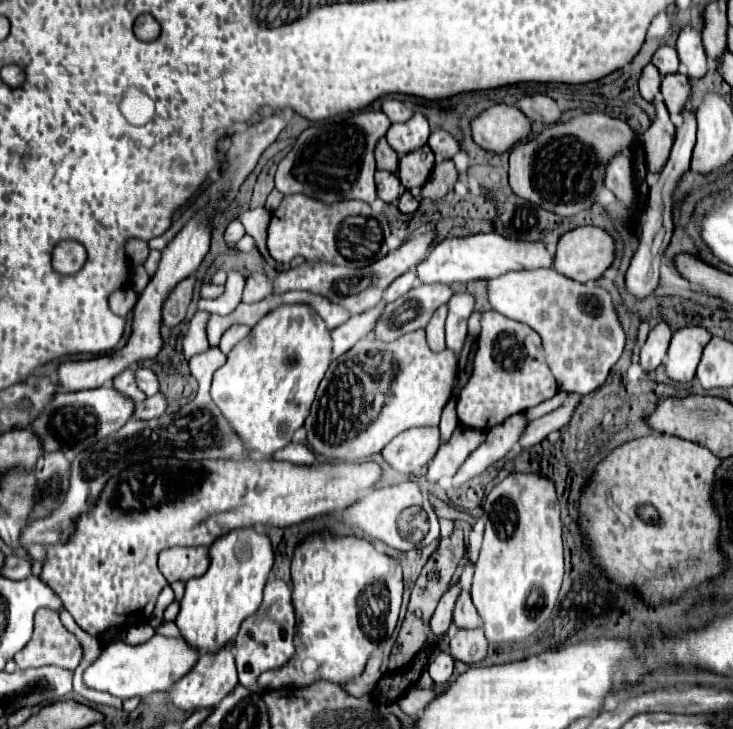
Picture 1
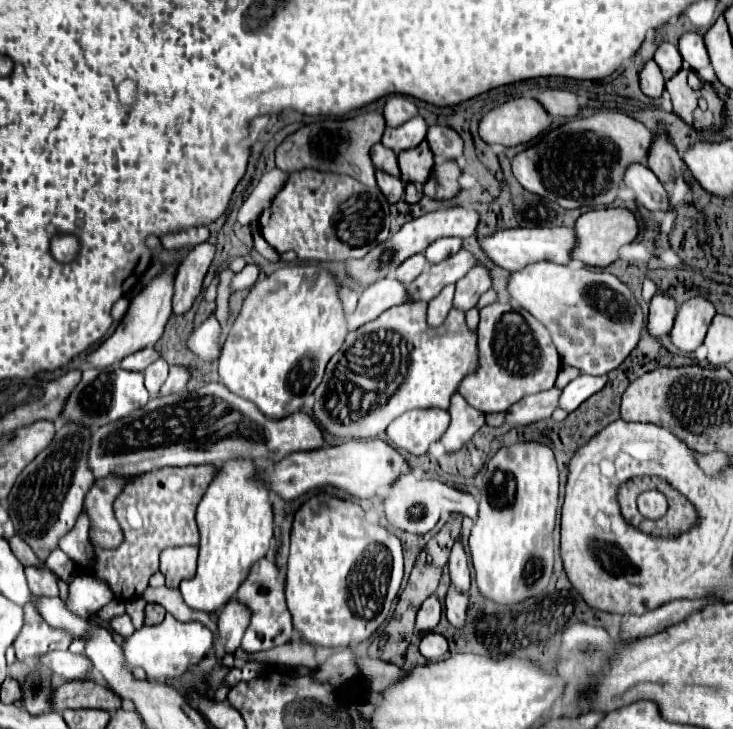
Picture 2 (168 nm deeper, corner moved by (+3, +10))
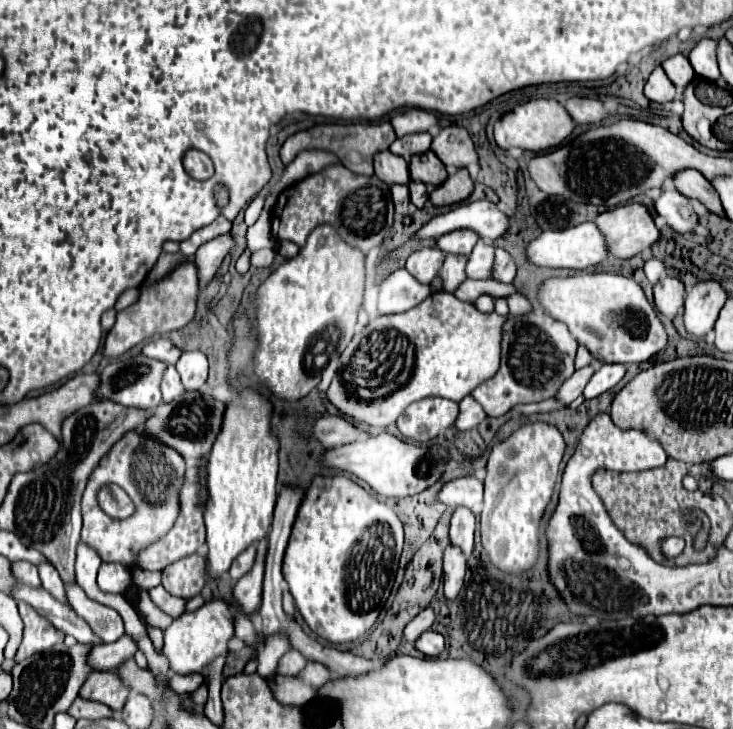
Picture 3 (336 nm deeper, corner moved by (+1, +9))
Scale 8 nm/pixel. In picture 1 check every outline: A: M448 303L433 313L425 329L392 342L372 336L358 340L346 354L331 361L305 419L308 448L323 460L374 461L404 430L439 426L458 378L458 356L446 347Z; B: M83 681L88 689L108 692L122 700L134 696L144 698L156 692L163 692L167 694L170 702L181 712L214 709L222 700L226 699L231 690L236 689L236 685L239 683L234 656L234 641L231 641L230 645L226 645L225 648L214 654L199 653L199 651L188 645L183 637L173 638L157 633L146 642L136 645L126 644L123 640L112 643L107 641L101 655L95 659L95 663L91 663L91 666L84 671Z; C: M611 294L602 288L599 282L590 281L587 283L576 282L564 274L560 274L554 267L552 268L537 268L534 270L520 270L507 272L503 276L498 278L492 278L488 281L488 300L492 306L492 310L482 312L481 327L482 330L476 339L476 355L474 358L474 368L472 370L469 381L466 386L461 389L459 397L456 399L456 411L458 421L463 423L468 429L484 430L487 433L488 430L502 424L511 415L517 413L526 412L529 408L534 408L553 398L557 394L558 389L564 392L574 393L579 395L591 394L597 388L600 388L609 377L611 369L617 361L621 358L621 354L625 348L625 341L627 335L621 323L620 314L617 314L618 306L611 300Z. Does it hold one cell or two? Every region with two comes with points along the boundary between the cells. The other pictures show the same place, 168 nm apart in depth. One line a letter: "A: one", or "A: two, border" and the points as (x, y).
A: two, border (424, 329), (426, 343), (433, 351), (440, 351), (445, 346)
B: two, border (200, 653), (190, 669), (167, 693)
C: two, border (492, 310), (498, 311), (516, 321), (526, 323), (539, 336), (546, 364), (558, 388)

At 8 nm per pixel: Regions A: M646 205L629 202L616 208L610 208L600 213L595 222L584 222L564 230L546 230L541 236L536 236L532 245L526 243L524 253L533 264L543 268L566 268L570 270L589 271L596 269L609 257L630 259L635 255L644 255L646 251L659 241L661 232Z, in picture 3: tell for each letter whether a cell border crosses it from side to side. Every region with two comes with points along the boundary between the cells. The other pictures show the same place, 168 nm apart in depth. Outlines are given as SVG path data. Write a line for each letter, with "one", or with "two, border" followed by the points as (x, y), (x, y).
A: two, border (595, 222), (605, 239), (608, 252), (612, 256)

